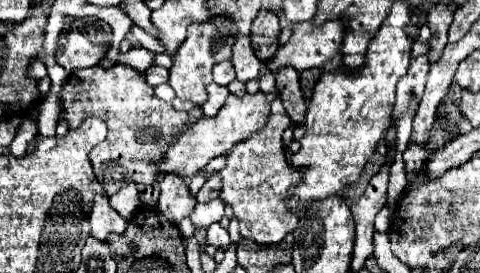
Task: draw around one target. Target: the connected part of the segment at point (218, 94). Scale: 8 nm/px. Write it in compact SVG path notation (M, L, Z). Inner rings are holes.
M208 84L208 100L206 100L206 104L202 106L202 114L204 116L208 116L208 118L212 118L212 116L216 116L218 114L218 110L224 106L224 102L226 102L226 98L228 98L228 88L222 88L222 86L218 86L218 84Z

